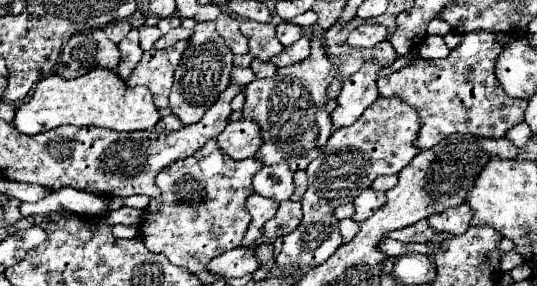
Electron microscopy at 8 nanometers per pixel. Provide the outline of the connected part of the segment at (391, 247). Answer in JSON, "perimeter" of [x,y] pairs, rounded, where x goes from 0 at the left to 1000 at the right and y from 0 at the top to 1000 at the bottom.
{"perimeter":[[[719,832],[711,853],[708,853],[708,874],[723,895],[749,895],[749,888],[764,888],[764,881],[786,881],[786,888],[797,888],[801,860],[797,853],[749,853],[741,839],[730,839],[730,832]]]}

